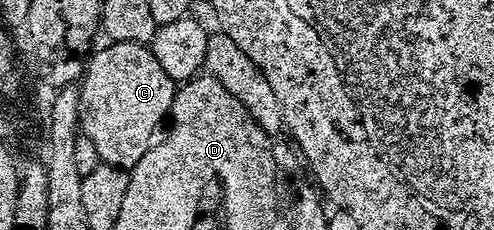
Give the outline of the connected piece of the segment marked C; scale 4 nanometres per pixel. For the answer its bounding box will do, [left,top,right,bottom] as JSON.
[80,41,176,171]

